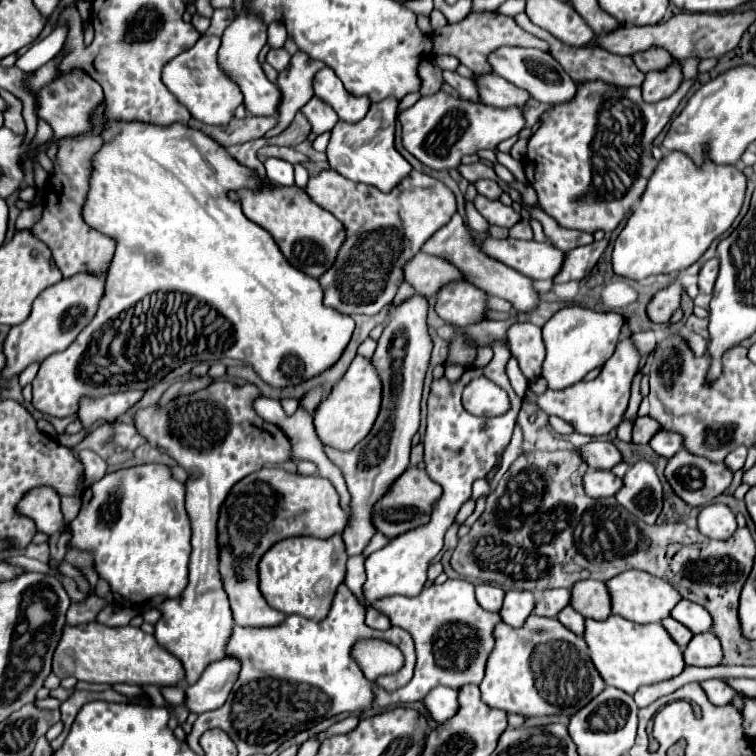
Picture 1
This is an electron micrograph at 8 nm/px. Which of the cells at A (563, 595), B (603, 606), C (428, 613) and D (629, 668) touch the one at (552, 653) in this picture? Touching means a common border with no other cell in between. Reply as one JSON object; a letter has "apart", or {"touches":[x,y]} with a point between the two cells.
{"A":{"touches":[543,616]},"B":"apart","C":{"touches":[489,652]},"D":{"touches":[593,662]}}

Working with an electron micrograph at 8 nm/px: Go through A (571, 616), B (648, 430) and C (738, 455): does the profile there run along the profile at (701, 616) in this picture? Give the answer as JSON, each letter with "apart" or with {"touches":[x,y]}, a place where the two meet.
{"A":"apart","B":"apart","C":"apart"}

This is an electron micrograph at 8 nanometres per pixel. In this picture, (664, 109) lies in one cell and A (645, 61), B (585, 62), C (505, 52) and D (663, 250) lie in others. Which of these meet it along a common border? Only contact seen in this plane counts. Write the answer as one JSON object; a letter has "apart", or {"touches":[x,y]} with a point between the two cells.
{"A":"apart","B":{"touches":[609,83]},"C":{"touches":[569,100]},"D":{"touches":[646,185]}}

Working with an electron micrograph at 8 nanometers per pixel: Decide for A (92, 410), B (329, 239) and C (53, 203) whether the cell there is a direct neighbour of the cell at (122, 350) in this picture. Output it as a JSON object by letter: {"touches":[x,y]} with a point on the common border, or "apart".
{"A":{"touches":[106,395]},"B":{"touches":[274,241]},"C":{"touches":[84,203]}}

